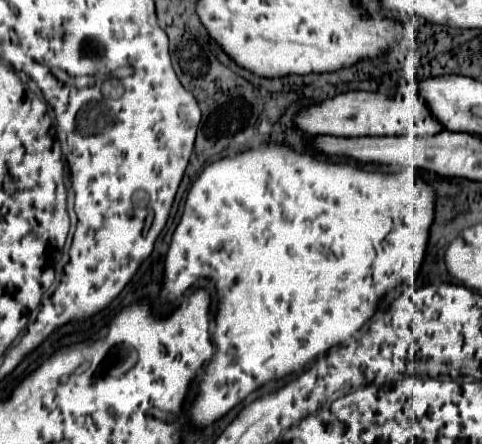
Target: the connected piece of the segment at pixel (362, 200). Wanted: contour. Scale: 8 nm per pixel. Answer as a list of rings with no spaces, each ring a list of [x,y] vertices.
[[[262,145],[258,149],[244,151],[232,159],[224,157],[224,159],[208,165],[188,191],[184,215],[172,235],[172,243],[166,254],[166,279],[162,284],[162,300],[165,303],[181,297],[186,289],[196,284],[198,277],[214,279],[216,287],[220,291],[220,307],[218,307],[216,329],[214,329],[214,359],[204,367],[204,375],[198,379],[200,393],[192,405],[194,425],[206,427],[208,423],[220,419],[232,407],[236,407],[246,395],[256,391],[258,387],[266,385],[272,379],[280,379],[292,371],[298,371],[310,359],[328,351],[332,345],[344,343],[346,339],[350,339],[354,333],[360,331],[360,327],[368,319],[384,315],[385,309],[378,309],[380,297],[386,291],[402,285],[403,289],[400,288],[396,291],[396,297],[398,297],[408,285],[415,284],[410,282],[417,280],[420,265],[422,265],[424,253],[426,253],[428,229],[430,229],[432,217],[434,217],[434,191],[418,177],[414,167],[408,167],[396,175],[368,173],[364,168],[351,162],[341,160],[338,163],[338,160],[314,157],[312,153],[296,153],[284,145]]]

